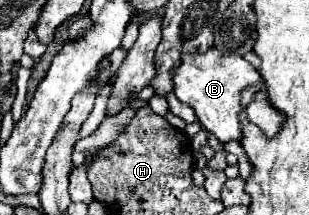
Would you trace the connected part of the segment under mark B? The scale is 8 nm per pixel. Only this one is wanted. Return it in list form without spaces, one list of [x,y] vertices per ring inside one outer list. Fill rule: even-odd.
[[[210,48],[204,54],[186,54],[182,56],[180,68],[174,72],[174,94],[180,102],[186,102],[194,108],[200,124],[214,134],[220,142],[240,142],[242,144],[242,90],[262,82],[260,72],[240,56],[220,54],[216,48]]]

